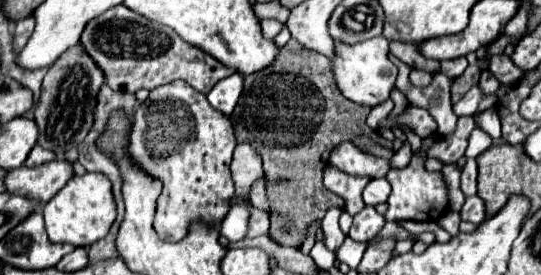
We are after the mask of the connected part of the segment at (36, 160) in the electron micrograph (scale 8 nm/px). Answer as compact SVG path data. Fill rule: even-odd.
M37 144L37 146L31 150L25 166L41 166L41 164L47 164L47 162L51 162L51 160L57 160L57 156L51 154L51 150L45 150L45 148L41 148L41 146Z

